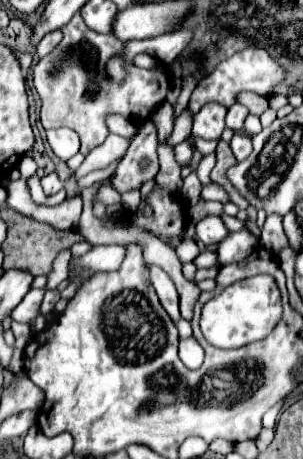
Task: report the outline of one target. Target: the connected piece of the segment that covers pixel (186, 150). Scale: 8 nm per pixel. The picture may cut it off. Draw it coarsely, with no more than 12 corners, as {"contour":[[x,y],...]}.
{"contour":[[188,139],[176,145],[176,161],[188,165],[192,159],[192,145]]}

